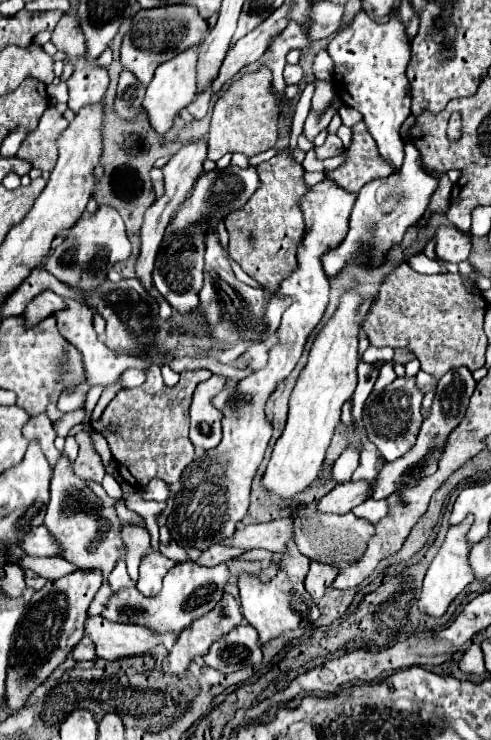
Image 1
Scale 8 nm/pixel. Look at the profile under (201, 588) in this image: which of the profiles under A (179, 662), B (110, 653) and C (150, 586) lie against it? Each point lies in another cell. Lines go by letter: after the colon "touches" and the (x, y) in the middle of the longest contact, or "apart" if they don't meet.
A: touches (203, 615)
B: touches (131, 624)
C: touches (161, 585)

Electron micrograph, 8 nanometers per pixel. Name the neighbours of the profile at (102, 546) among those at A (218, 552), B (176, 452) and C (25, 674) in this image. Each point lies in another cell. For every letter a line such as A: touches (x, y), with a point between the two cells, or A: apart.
A: apart
B: apart
C: touches (90, 569)

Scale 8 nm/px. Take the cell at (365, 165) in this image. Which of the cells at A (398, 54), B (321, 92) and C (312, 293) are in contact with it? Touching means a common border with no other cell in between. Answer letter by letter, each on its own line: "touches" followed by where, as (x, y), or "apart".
A: touches (377, 146)
B: apart
C: touches (339, 186)

